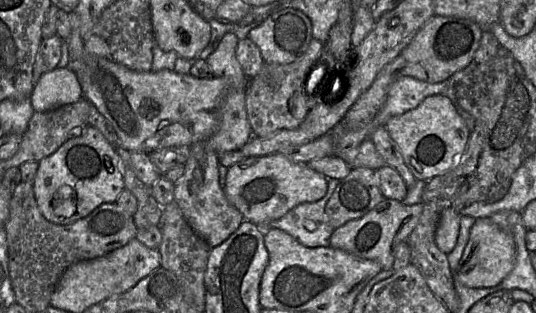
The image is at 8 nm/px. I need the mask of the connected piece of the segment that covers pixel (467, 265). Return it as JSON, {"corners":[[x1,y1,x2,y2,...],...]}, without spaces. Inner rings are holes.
{"corners":[[478,218,470,230,469,240,453,274,453,281,458,280,469,288,484,288,498,285,509,275,515,265,516,246,513,237,491,218]]}

